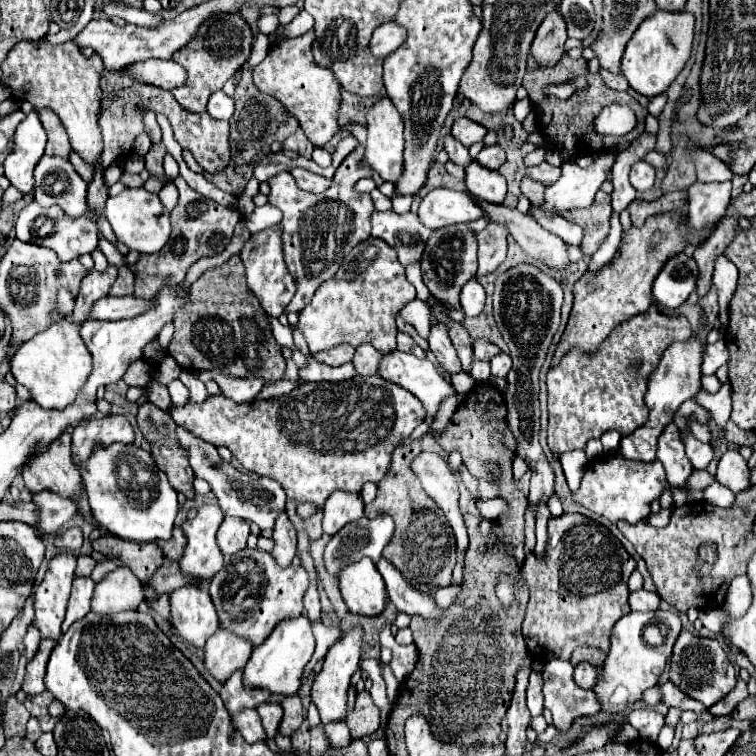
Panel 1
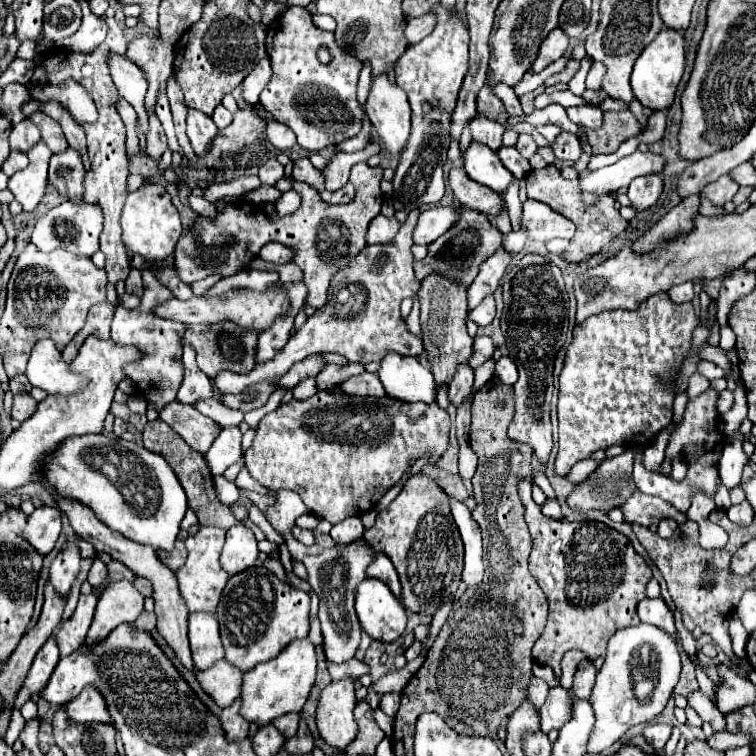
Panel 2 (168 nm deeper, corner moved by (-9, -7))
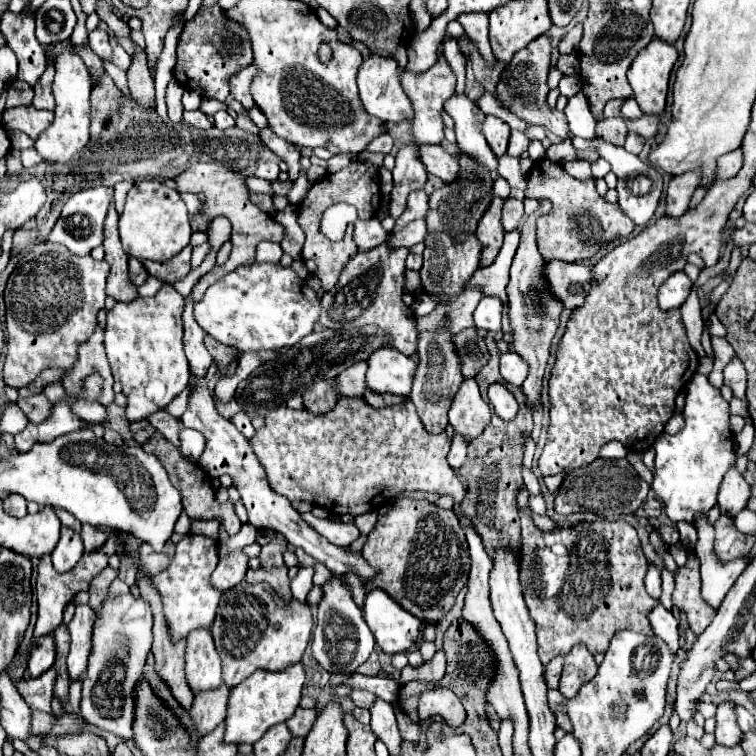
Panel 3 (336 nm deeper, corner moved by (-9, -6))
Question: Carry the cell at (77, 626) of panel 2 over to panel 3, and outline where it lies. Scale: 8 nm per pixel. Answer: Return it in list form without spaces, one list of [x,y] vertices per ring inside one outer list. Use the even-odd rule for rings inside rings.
[[[78,604],[72,622],[68,624],[72,642],[68,652],[68,674],[72,680],[82,678],[86,672],[88,656],[92,650],[92,628],[96,622],[96,612],[88,604]]]

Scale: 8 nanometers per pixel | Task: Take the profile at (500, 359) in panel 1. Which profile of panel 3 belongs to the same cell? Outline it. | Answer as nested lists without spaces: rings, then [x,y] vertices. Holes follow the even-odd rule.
[[[504,352],[500,356],[500,374],[506,382],[520,386],[522,380],[526,378],[526,362],[516,354],[516,352]]]

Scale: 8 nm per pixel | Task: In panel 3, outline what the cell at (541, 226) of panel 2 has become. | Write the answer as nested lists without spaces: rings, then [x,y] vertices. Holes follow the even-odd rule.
[[[508,198],[504,202],[504,212],[502,212],[502,226],[504,226],[504,230],[506,232],[518,230],[522,218],[524,218],[524,204],[520,200]]]

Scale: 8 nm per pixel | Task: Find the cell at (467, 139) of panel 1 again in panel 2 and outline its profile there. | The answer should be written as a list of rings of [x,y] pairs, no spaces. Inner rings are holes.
[[[478,115],[474,121],[470,121],[470,129],[472,129],[472,139],[488,145],[492,151],[498,151],[502,147],[502,133],[506,129],[498,121]]]

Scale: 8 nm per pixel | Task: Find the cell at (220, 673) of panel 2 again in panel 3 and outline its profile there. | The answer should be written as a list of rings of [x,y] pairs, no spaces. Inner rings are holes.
[[[220,684],[216,690],[198,692],[198,696],[194,696],[190,712],[200,736],[212,732],[226,718],[228,696],[230,688],[226,684]]]

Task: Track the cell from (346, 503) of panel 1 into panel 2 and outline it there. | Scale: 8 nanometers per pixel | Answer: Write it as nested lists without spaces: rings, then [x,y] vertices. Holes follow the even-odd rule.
[[[348,517],[340,523],[336,523],[330,531],[330,537],[338,543],[338,545],[348,545],[350,541],[358,541],[364,535],[364,525],[360,521],[360,517]]]

